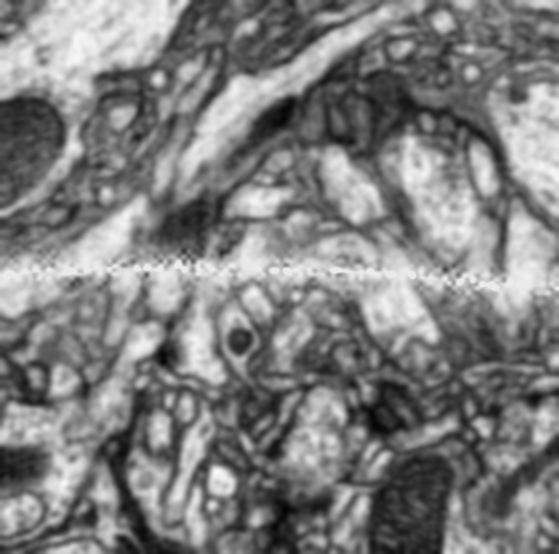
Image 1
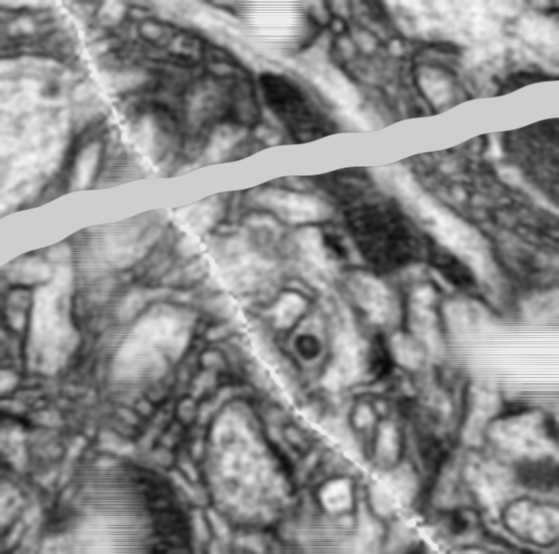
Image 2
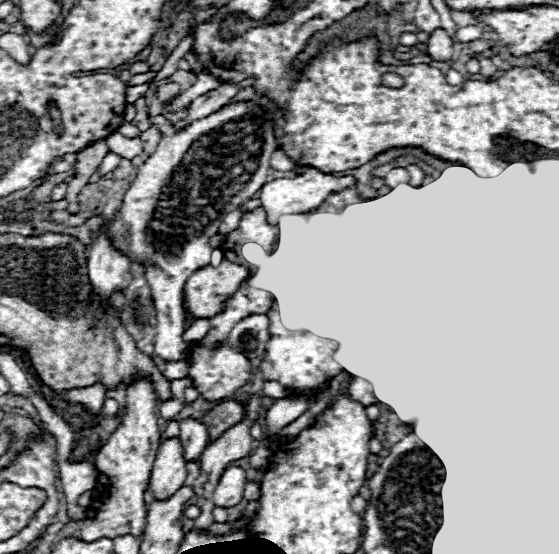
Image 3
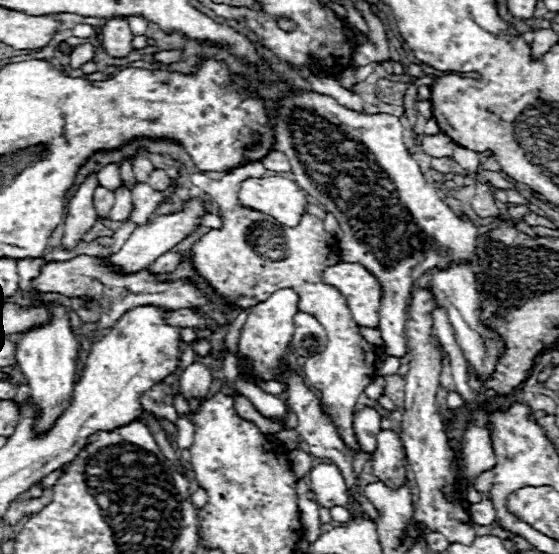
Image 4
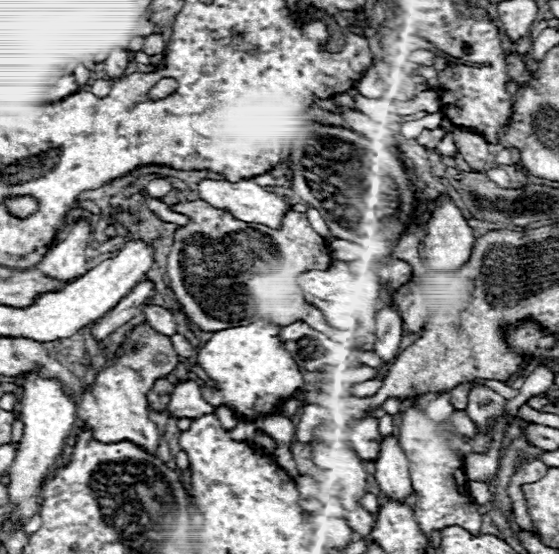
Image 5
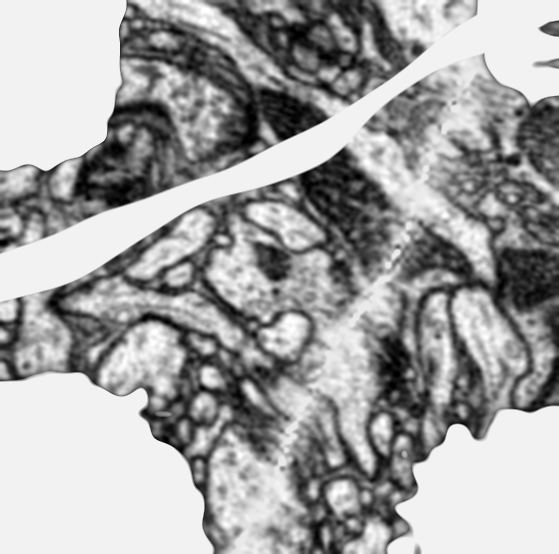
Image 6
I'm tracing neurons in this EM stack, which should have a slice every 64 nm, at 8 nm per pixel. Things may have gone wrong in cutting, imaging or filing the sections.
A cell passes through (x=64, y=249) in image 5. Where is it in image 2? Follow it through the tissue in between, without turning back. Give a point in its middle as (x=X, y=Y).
(x=88, y=161)

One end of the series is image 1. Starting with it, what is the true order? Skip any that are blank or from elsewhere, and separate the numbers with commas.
1, 2, 6, 4, 3, 5

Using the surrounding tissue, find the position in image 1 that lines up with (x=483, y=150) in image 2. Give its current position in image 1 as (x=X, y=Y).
(x=83, y=144)

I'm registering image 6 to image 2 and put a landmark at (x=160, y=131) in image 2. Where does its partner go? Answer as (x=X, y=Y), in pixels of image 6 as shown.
(x=156, y=138)

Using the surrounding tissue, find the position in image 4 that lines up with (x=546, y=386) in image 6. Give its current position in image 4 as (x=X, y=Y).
(x=531, y=371)

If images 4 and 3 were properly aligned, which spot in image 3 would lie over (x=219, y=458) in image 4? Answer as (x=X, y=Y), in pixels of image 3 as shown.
(x=339, y=458)

